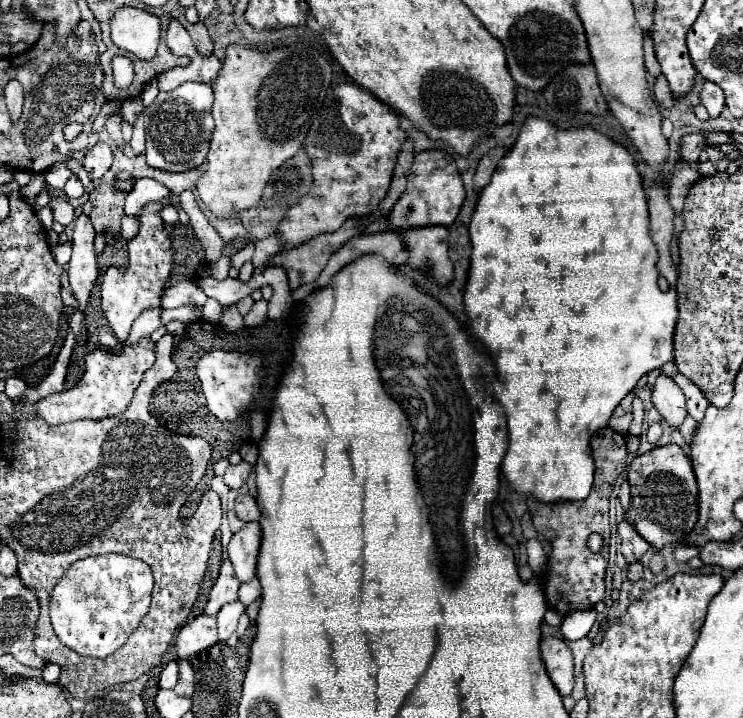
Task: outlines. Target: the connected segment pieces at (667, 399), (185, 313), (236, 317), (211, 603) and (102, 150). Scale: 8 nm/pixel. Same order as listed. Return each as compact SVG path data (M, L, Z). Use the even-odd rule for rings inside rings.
M658 375L658 379L656 379L656 387L652 391L652 403L658 409L658 413L662 415L662 419L674 429L678 429L688 415L684 393L666 375Z
M188 306L164 309L161 315L162 325L166 326L171 320L179 320L184 324L190 324L196 320L196 316L194 311Z
M228 305L226 313L222 317L222 327L226 331L238 331L238 329L244 327L244 319L242 319L242 315L238 313L238 309L234 305Z
M224 559L220 575L218 575L218 579L210 591L210 599L208 599L204 613L216 615L226 601L236 601L238 599L238 587L240 587L240 581L236 579L236 575L232 571L232 563L228 559Z
M96 143L92 149L88 149L86 157L84 157L84 169L88 171L90 179L102 179L104 173L112 167L114 161L114 153L110 149L108 143Z

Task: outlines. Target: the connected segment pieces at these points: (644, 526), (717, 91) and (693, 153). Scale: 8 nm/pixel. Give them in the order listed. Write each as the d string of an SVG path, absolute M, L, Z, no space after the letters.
M678 445L656 447L632 461L628 483L632 501L624 517L642 539L646 539L654 549L684 543L698 521L698 485L690 457Z
M706 81L702 91L700 91L700 103L706 107L706 111L710 113L710 117L718 117L724 109L724 93L716 83Z
M692 133L692 135L684 135L680 141L680 149L676 155L676 161L684 161L684 163L696 163L700 151L704 149L704 133Z

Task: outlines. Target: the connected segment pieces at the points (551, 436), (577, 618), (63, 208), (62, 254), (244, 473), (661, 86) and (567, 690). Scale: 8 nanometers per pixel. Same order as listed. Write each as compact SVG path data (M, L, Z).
M528 117L520 129L516 145L507 154L498 163L492 181L480 191L478 205L470 221L472 263L470 263L470 273L464 293L466 315L470 319L468 331L486 345L496 365L498 383L494 397L504 407L508 419L508 433L510 433L510 447L502 463L502 473L508 479L510 487L522 495L534 495L544 503L580 501L588 497L594 477L590 437L594 435L594 431L608 425L612 411L630 391L634 391L634 387L646 373L660 369L664 363L674 359L672 337L678 321L676 291L668 289L664 293L658 287L658 275L660 275L656 269L658 251L650 237L650 215L648 215L646 193L642 187L642 177L636 169L636 161L624 145L612 141L610 137L590 127L556 129L552 123L540 117Z
M576 611L576 615L566 615L561 625L563 637L570 641L578 641L588 635L596 619L596 611Z
M64 197L52 199L52 201L50 201L50 207L54 209L54 219L56 219L58 223L70 225L70 223L74 221L74 207L72 207Z
M64 243L64 245L56 245L52 249L52 255L54 259L60 263L60 265L66 265L70 261L70 255L72 255L72 245L70 243Z
M240 461L238 465L230 465L230 467L226 469L226 473L224 473L224 483L226 483L230 489L240 489L240 487L246 483L250 471L252 471L252 465L246 463L246 461Z
M660 75L654 83L654 99L658 101L658 105L662 105L666 109L672 109L672 105L674 105L674 97L672 97L672 91L670 91L664 75Z
M544 637L540 643L540 653L560 695L570 695L574 687L574 657L570 647L558 637Z

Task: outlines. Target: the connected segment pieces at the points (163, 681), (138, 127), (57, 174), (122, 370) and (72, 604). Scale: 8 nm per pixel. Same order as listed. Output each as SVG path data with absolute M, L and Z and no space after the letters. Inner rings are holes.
M170 661L170 663L162 669L158 685L160 685L160 689L174 689L176 683L178 683L178 663L176 663L176 661Z
M144 115L138 117L138 121L134 125L134 135L132 135L132 141L130 141L130 145L132 145L136 155L144 155L144 127L142 127L142 119L144 119Z
M56 163L54 167L50 167L44 177L46 177L46 183L48 187L52 189L63 189L66 181L70 179L70 169L64 165L64 163Z
M144 337L138 343L124 343L120 351L106 351L98 347L86 353L84 359L78 353L74 355L74 361L84 361L84 365L90 367L86 375L82 375L82 379L72 389L66 389L64 393L50 395L38 401L38 411L48 425L60 425L60 423L82 421L82 419L106 419L112 415L120 415L122 411L128 409L128 403L132 401L132 395L140 385L144 371L152 367L154 357L156 353L150 337Z
M100 555L100 557L86 557L76 561L56 583L50 593L50 619L58 639L86 657L108 657L118 647L126 643L126 639L136 631L138 623L146 615L150 607L150 593L152 593L152 571L150 567L126 555Z

